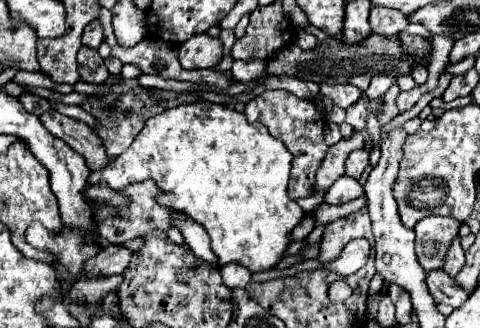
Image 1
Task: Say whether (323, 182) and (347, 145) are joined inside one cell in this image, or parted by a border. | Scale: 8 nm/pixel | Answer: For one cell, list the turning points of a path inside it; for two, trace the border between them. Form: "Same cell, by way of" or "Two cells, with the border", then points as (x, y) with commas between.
Same cell, by way of (321, 177), (330, 170)

